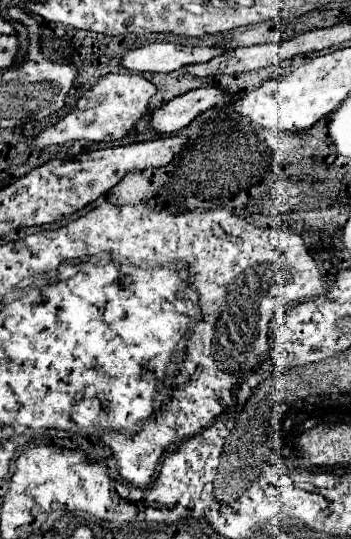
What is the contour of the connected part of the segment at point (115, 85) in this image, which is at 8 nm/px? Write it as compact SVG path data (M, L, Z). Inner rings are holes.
M125 73L125 75L107 75L99 79L95 87L91 87L75 105L75 109L65 115L59 123L47 127L41 131L35 139L35 145L39 149L49 147L49 145L61 145L67 141L83 139L83 141L93 141L93 143L111 143L127 137L131 129L137 127L137 123L143 119L143 115L149 115L149 99L157 93L157 87L137 75L137 73Z

